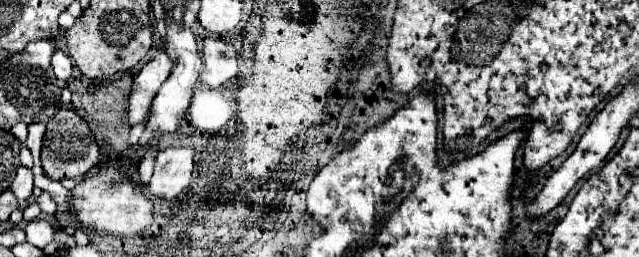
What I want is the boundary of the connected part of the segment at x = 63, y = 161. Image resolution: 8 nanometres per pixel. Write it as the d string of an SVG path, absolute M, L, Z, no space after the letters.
M58 110L56 116L46 124L42 140L42 170L52 180L78 178L94 168L100 160L100 146L90 134L88 124L74 110Z

